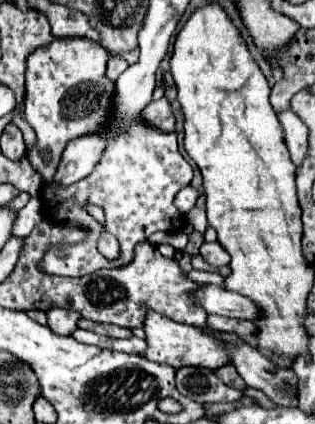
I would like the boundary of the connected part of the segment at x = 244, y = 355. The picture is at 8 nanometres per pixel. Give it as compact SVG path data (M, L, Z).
M204 327L202 331L206 331L210 337L218 339L220 343L226 345L228 355L230 355L230 363L236 367L238 375L246 381L246 385L262 389L274 403L278 403L282 407L296 407L296 403L298 403L296 399L286 399L282 393L278 393L278 387L282 383L290 383L292 387L296 387L298 379L296 379L294 371L274 369L274 365L270 363L270 359L266 355L262 355L256 347L248 345L238 335L218 333L208 327Z

